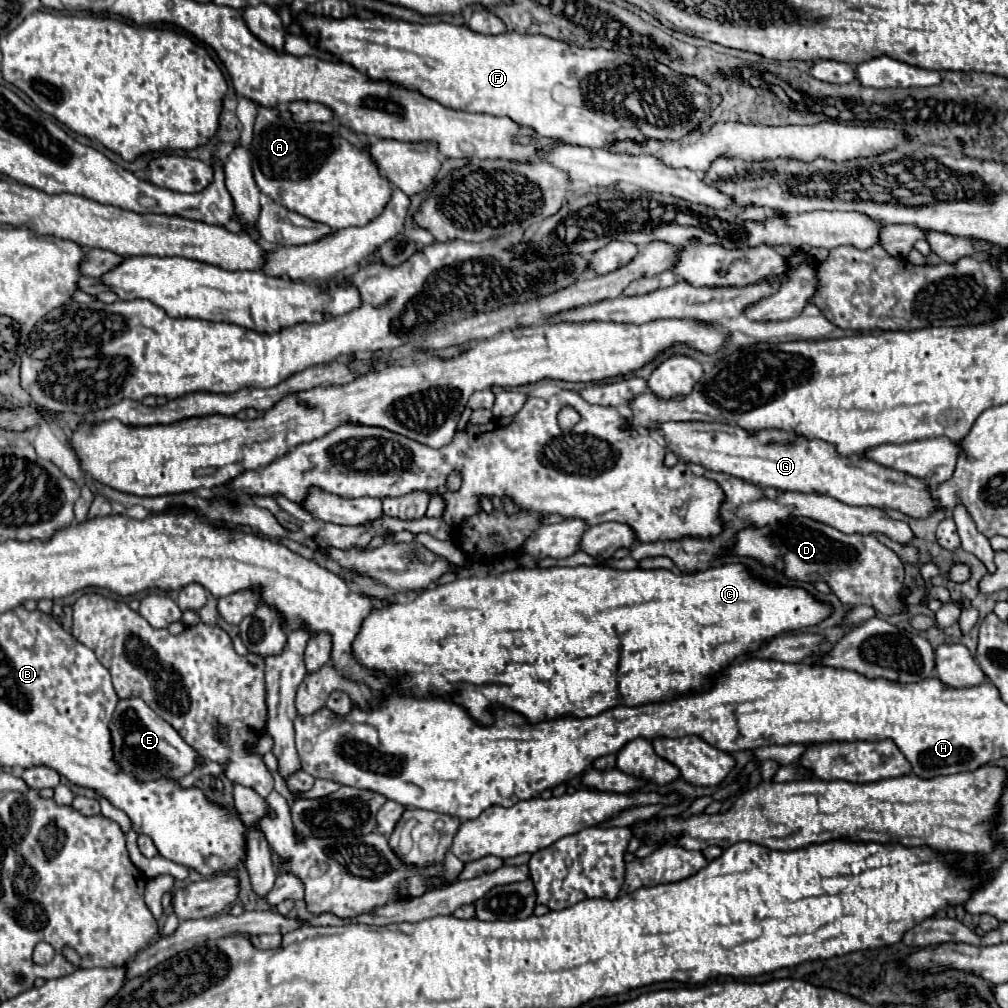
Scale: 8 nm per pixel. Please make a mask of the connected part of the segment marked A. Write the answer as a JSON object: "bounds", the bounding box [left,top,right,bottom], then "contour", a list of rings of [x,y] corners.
{"bounds":[253,108,391,230],"contour":[[[261,108],[253,126],[253,174],[259,190],[273,202],[335,230],[365,226],[391,198],[391,184],[363,152],[355,132],[329,122],[293,122],[285,108]]]}

